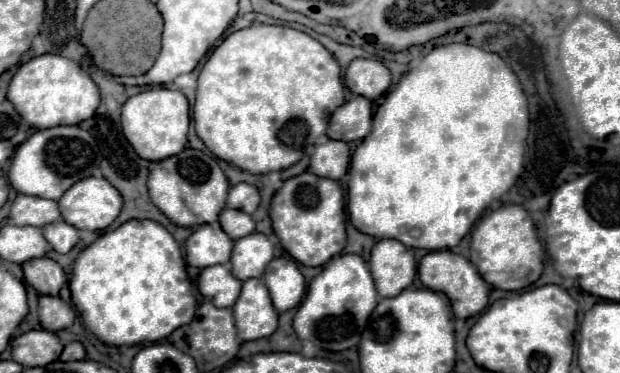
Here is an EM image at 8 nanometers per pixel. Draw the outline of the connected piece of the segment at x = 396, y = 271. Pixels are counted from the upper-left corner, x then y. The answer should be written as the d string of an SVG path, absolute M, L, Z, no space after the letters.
M378 240L370 256L370 272L382 298L408 288L416 276L414 252L398 240Z

